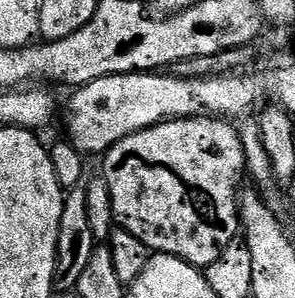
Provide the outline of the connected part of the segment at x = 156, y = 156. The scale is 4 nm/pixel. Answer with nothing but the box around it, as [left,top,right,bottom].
[101,116,247,268]

